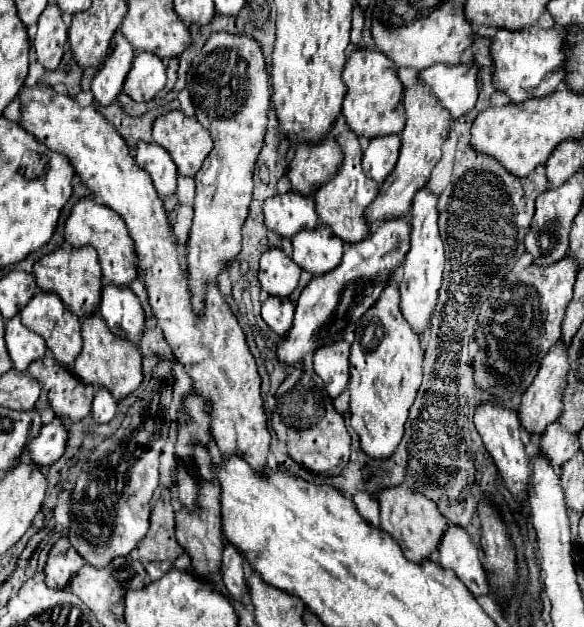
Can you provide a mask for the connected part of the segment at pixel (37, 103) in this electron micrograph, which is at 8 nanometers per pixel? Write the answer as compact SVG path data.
M40 85L22 89L20 97L20 125L52 151L66 155L92 195L126 221L130 237L136 245L138 279L146 287L152 313L172 353L192 379L194 393L208 403L212 423L210 431L222 457L226 459L236 453L256 471L262 471L270 449L270 431L266 425L256 361L218 283L206 285L204 311L196 313L192 309L188 273L184 267L186 253L180 251L174 229L168 221L168 213L150 181L150 175L134 161L134 155L126 149L126 141L122 141L114 125L110 125L94 105L80 107L72 97Z

